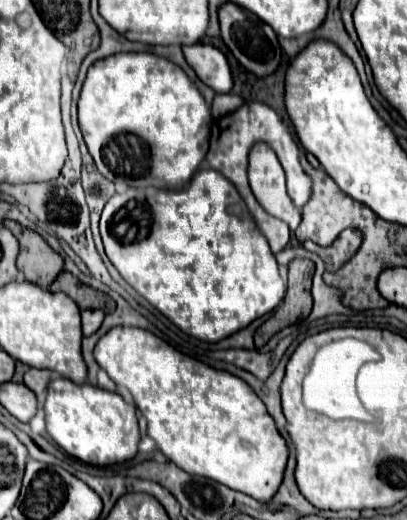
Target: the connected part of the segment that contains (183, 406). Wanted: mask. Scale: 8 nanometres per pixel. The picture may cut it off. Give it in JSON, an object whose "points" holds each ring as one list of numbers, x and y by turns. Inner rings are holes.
{"points":[[111,328,97,342,93,356,117,386,131,392,137,408,147,420,147,436,155,440,157,448,167,456,167,460,183,470,189,470,193,476,213,478,215,482,221,482,231,490,241,490,243,494,249,494,261,502,273,498,287,464,287,442,277,432,265,404,257,398,249,384,229,372,213,370,211,366,177,352,173,346,143,328]]}

